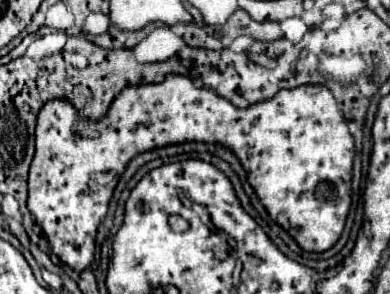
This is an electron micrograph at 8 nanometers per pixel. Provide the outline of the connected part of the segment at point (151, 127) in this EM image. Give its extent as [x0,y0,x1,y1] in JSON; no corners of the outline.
[27,74,353,272]

